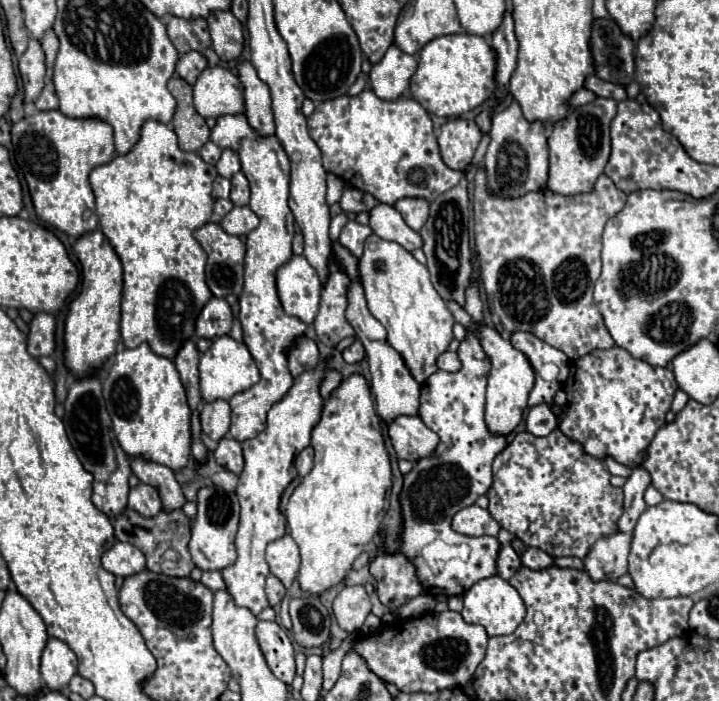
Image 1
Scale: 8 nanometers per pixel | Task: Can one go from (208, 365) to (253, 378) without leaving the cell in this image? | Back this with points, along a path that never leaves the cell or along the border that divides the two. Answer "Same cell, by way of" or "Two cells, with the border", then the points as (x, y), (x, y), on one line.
Same cell, by way of (252, 372)

